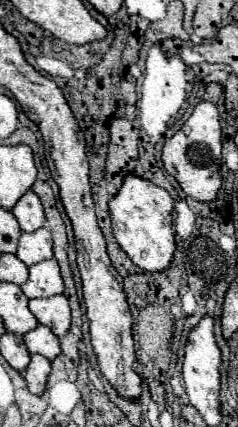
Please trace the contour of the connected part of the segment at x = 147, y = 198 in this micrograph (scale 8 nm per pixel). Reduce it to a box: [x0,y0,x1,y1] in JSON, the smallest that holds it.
[109,174,175,272]

